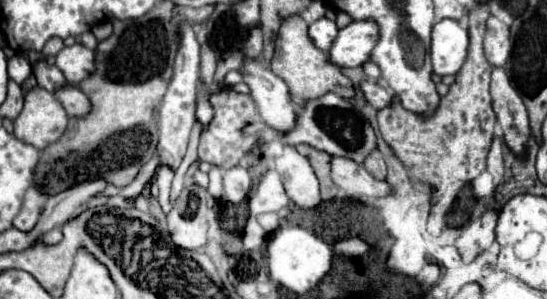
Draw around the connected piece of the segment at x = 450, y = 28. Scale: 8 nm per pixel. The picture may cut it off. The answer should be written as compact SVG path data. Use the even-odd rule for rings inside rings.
M441 20L433 26L431 38L431 64L433 74L457 74L467 58L469 34L455 20Z

